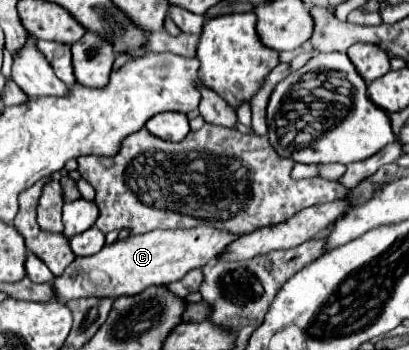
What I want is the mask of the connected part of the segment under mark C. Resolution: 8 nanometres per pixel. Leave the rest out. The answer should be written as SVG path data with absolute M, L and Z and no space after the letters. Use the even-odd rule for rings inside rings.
M197 226L189 230L153 230L145 232L143 236L129 236L123 240L117 240L113 244L105 244L101 252L93 256L79 256L69 264L69 268L53 278L53 290L55 290L55 300L59 302L69 302L73 298L121 298L121 296L135 296L143 292L149 286L163 286L175 280L181 280L189 270L193 268L203 268L209 260L217 258L229 242L233 242L237 236L225 230L217 230L211 226Z

